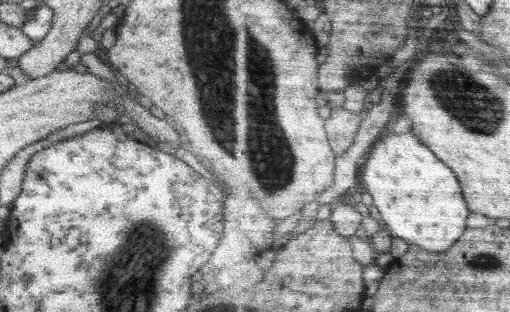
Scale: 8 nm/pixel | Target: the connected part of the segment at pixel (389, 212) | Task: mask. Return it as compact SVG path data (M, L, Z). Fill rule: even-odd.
M389 131L378 140L364 166L361 184L362 189L372 195L373 205L379 209L382 220L388 222L393 236L404 238L411 245L446 252L468 230L472 210L464 200L456 172L422 144L416 134Z

